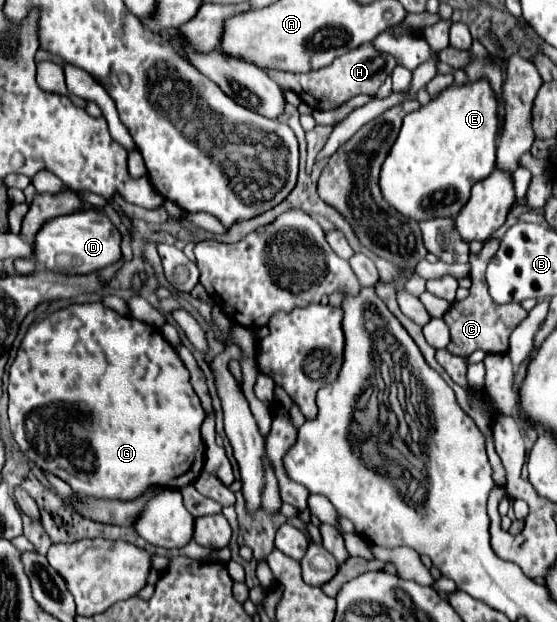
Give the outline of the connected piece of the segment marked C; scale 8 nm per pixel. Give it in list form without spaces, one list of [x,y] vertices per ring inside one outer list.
[[[489,238],[483,244],[483,250],[479,254],[469,256],[469,264],[471,264],[469,278],[473,282],[473,286],[469,290],[469,296],[465,300],[461,300],[461,302],[453,302],[449,306],[449,310],[445,312],[445,316],[443,316],[445,324],[451,330],[451,342],[449,342],[447,350],[451,354],[455,354],[455,356],[469,356],[475,350],[483,350],[487,354],[505,354],[507,348],[509,348],[511,332],[519,326],[519,322],[523,318],[527,318],[527,310],[521,304],[511,302],[511,304],[501,304],[499,306],[499,304],[493,302],[493,298],[487,292],[485,268],[489,264],[489,260],[493,258],[493,254],[497,252],[497,248],[499,248],[499,240]]]

